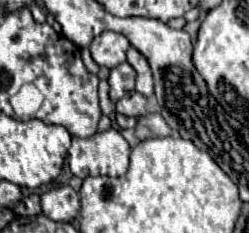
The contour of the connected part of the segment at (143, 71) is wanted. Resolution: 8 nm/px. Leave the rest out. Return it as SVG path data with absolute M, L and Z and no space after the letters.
M130 47L128 49L128 63L138 73L138 77L136 77L136 91L142 93L144 97L150 97L154 93L154 79L152 79L152 69L150 69L146 57L142 57L142 53L138 53L138 49Z

